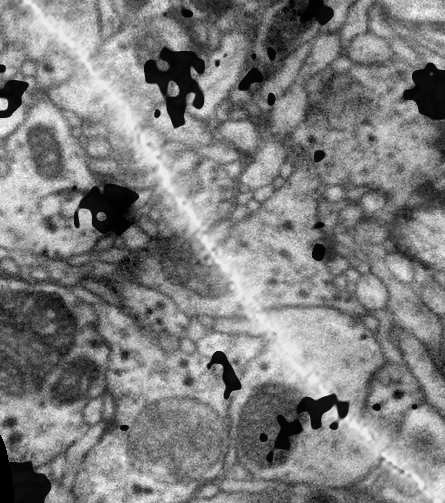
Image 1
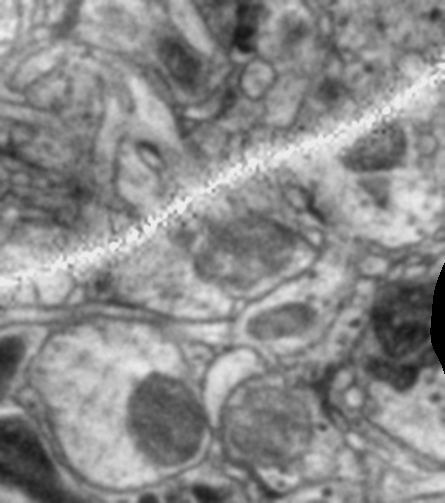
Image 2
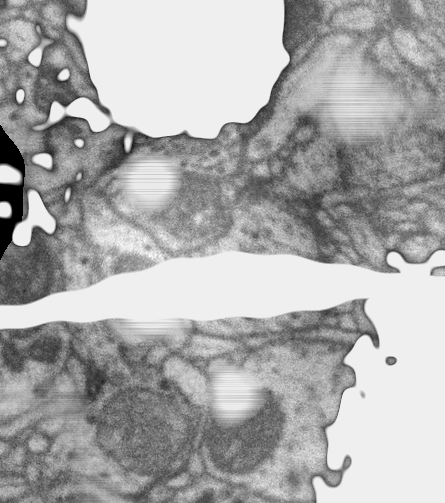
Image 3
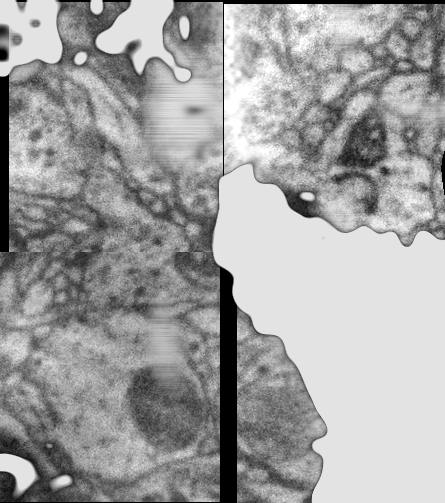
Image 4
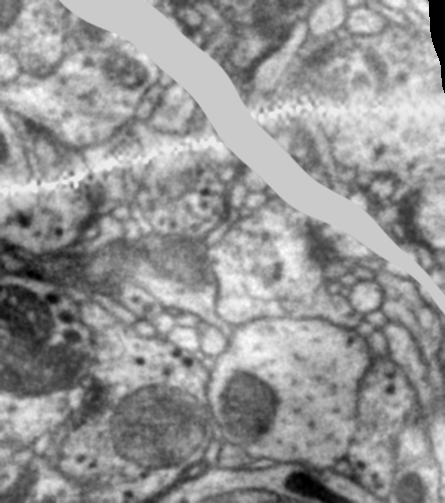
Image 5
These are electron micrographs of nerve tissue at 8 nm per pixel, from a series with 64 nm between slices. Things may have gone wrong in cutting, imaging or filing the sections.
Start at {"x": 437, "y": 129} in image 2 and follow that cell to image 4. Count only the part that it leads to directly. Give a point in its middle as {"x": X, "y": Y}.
{"x": 427, "y": 124}

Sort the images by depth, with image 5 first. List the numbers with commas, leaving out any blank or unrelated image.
5, 1, 4, 3, 2

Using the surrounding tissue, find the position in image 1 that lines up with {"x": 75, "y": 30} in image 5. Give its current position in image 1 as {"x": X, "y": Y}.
{"x": 110, "y": 13}

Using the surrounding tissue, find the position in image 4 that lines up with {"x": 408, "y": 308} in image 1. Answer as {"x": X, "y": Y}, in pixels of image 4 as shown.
{"x": 4, "y": 322}

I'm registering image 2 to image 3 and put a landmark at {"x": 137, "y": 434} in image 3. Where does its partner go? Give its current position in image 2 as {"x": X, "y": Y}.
{"x": 276, "y": 431}

